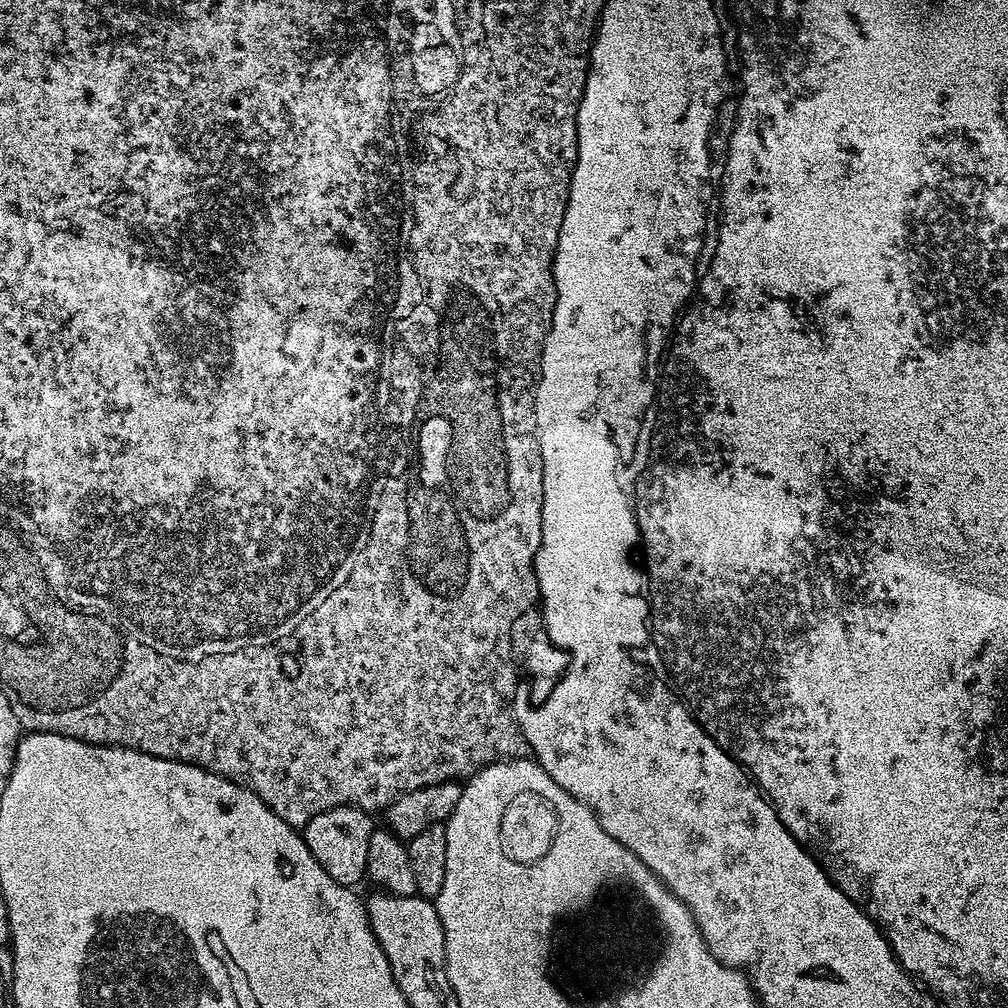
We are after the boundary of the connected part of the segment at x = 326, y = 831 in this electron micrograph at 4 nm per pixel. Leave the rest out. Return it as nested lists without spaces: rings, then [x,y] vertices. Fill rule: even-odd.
[[[343,804],[331,808],[328,812],[314,814],[310,822],[304,825],[302,835],[310,854],[334,878],[334,882],[356,886],[368,874],[368,855],[370,854],[370,838],[374,831],[374,823],[367,811],[362,808],[353,808],[351,804]]]

